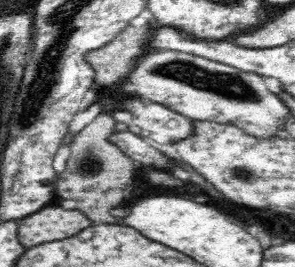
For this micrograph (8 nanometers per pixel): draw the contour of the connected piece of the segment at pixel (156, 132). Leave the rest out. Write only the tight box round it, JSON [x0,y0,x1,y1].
[121,97,194,144]

